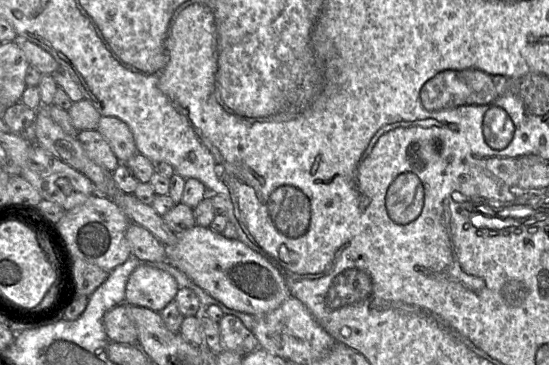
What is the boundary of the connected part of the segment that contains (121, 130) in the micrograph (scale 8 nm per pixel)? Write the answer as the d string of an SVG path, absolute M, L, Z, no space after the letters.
M101 116L97 131L107 140L120 163L127 162L137 153L133 134L129 126L113 116Z

